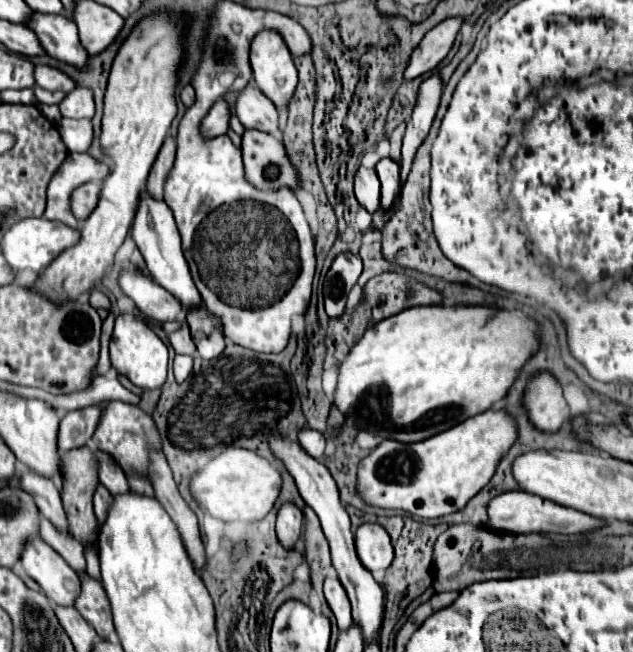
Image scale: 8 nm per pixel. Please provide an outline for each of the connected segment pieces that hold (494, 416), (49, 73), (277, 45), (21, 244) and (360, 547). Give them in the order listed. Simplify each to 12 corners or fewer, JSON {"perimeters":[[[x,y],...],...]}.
{"perimeters":[[[486,410],[418,444],[382,440],[358,468],[372,506],[458,512],[516,438]],[[38,64],[36,84],[70,92],[76,82],[58,68]],[[276,30],[254,36],[250,64],[260,90],[286,106],[298,72]],[[26,218],[2,240],[12,270],[42,272],[80,230]],[[380,524],[358,526],[358,558],[370,572],[390,566],[394,550]]]}

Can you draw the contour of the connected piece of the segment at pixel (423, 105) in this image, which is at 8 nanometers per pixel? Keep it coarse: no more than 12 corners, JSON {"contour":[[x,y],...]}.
{"contour":[[438,74],[422,82],[400,158],[400,180],[408,178],[416,150],[438,110]]}

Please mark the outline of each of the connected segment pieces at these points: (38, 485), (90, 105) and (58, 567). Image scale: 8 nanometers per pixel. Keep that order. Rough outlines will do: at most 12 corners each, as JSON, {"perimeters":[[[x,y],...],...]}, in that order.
{"perimeters":[[[34,472],[20,474],[58,532],[68,534],[68,518],[56,484]],[[74,88],[60,102],[66,118],[92,118],[94,92]],[[44,540],[20,562],[54,604],[74,606],[80,578]]]}

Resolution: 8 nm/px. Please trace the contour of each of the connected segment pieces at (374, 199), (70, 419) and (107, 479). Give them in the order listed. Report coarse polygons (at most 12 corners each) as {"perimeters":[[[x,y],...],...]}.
{"perimeters":[[[358,168],[358,202],[370,214],[380,208],[380,180],[374,168]],[[102,404],[68,412],[60,420],[58,450],[86,446]],[[96,452],[100,482],[112,496],[132,492],[122,468],[106,454]]]}

